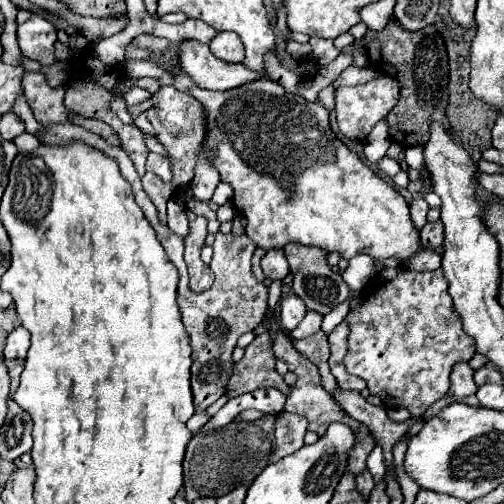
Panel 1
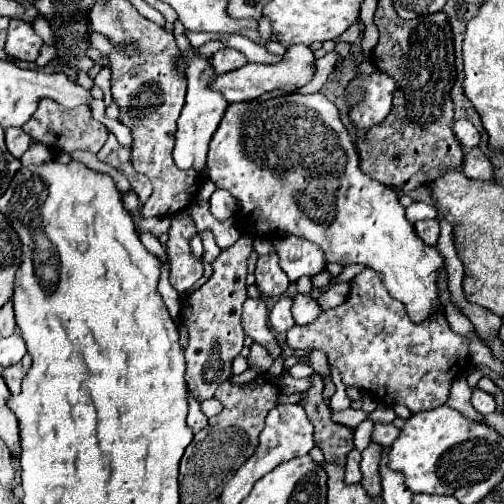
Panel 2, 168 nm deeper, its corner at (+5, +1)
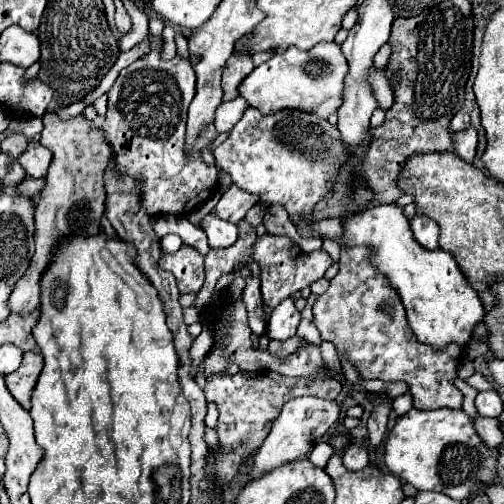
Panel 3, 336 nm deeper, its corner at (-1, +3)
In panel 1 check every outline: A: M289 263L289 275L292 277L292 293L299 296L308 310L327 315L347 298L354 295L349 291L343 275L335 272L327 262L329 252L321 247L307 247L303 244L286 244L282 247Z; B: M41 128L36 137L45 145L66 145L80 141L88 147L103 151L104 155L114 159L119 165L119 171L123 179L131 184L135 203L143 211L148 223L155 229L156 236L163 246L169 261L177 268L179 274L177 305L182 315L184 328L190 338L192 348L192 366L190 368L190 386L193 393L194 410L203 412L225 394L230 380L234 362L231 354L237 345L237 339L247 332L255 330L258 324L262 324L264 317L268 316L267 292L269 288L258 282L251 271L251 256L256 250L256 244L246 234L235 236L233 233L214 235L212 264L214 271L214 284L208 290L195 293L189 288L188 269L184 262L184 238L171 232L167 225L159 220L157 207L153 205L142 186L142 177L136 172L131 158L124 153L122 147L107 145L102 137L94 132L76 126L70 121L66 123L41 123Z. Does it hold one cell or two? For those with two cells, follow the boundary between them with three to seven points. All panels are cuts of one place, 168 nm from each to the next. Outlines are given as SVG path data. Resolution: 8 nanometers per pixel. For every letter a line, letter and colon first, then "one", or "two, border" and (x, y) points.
A: one
B: one

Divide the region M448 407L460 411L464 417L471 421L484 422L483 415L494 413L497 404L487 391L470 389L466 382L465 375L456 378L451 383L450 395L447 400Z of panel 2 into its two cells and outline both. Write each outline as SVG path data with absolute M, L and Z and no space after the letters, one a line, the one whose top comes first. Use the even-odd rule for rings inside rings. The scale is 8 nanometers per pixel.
M465 375L456 378L451 383L450 395L447 400L448 407L460 411L464 417L471 421L484 422L482 414L476 412L472 407L471 398L473 390L466 382Z
M478 388L472 392L471 403L474 410L482 414L482 416L494 413L497 409L494 397L492 397L492 395L490 395L487 391L482 391Z

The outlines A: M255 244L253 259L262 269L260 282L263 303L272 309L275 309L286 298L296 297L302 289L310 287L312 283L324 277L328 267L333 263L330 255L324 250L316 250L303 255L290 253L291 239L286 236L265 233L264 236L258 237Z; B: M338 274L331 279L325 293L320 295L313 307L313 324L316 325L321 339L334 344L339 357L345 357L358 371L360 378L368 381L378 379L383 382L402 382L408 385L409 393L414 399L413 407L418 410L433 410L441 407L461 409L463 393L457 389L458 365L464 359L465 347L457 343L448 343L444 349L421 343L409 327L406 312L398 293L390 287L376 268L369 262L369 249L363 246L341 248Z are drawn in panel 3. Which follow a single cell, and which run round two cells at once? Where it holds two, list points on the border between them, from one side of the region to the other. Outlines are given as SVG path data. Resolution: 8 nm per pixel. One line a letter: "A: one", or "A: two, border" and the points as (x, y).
A: one
B: one

